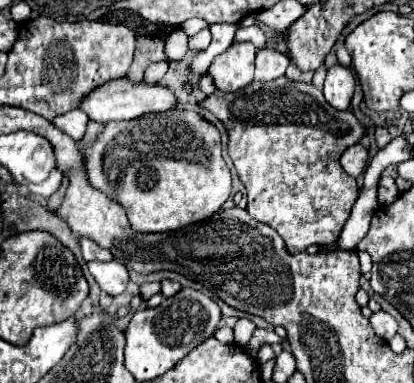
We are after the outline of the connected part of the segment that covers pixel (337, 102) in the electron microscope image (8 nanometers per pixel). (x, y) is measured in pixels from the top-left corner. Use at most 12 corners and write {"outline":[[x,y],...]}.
{"outline":[[334,65],[324,81],[324,97],[334,109],[350,109],[354,77]]}

